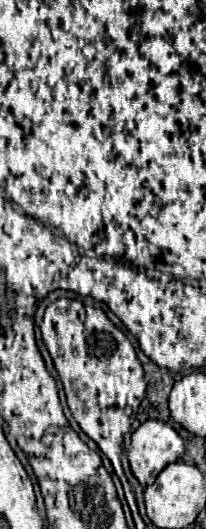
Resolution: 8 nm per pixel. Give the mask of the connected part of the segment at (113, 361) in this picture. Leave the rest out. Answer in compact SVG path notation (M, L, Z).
M60 298L46 308L40 330L42 330L44 344L54 360L56 372L62 380L67 405L74 420L80 424L82 432L88 434L110 460L120 460L122 438L130 430L136 418L138 406L146 394L146 380L144 380L142 364L136 356L132 342L122 334L122 330L118 330L112 324L112 320L104 314L104 310L86 306L80 300L70 300L70 298Z

